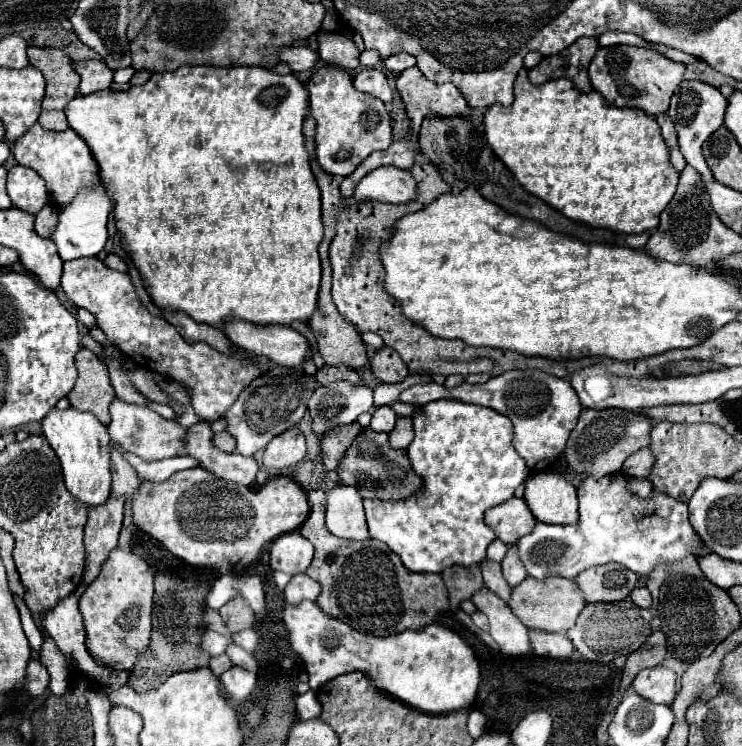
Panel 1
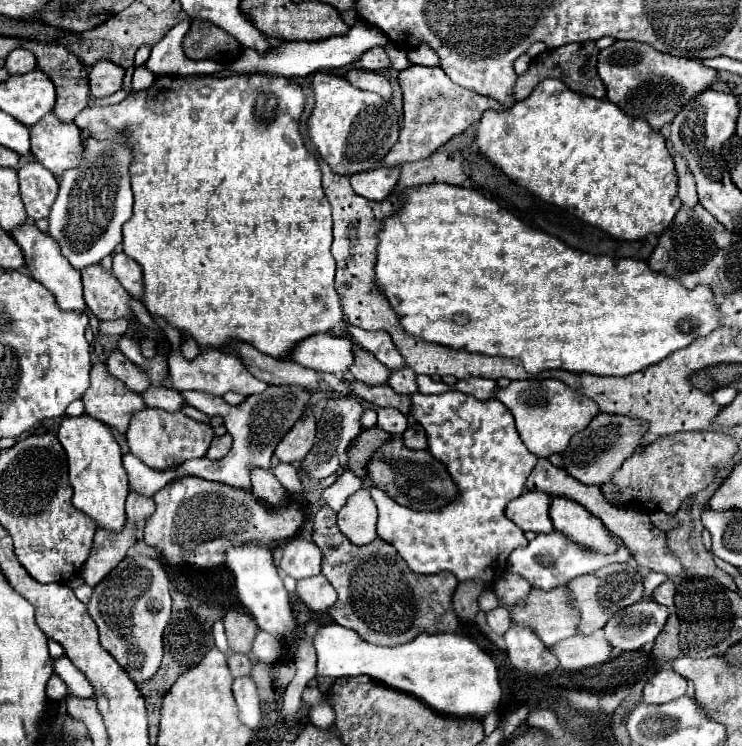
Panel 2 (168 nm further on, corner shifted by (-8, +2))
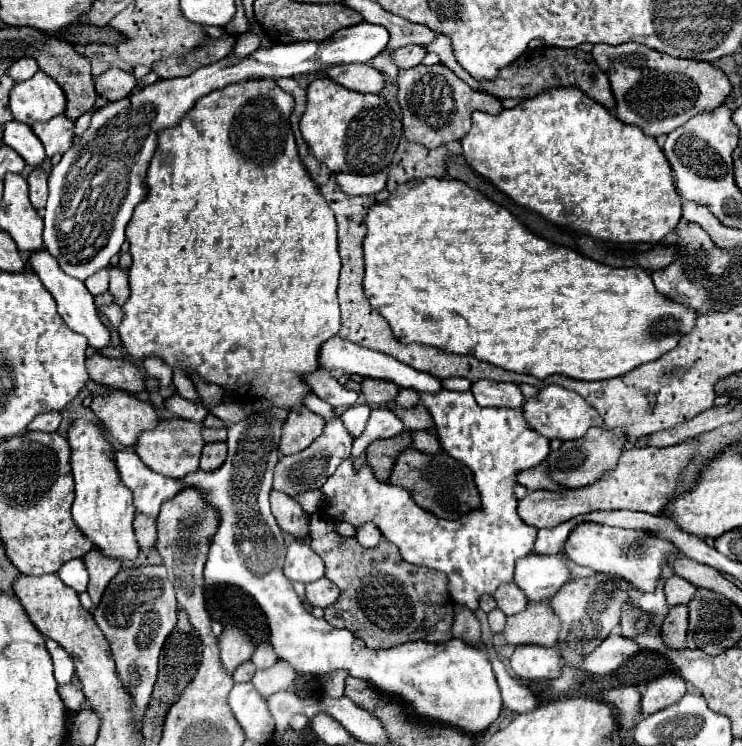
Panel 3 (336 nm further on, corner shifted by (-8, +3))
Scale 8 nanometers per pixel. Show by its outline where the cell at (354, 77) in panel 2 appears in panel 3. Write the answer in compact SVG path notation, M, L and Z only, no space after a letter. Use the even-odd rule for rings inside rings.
M350 64L350 66L334 66L326 68L326 76L334 82L342 84L344 88L356 92L372 92L380 94L384 88L384 76L370 64Z

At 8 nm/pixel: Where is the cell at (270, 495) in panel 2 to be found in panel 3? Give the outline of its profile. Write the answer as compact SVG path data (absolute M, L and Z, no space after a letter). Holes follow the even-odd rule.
M270 490L270 504L276 522L284 532L292 534L294 538L304 538L308 534L308 518L296 500L280 490Z

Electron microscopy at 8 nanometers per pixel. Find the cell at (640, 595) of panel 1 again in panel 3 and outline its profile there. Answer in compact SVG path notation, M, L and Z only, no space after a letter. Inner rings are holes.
M672 574L670 578L666 578L666 586L664 586L664 594L666 594L666 602L668 606L678 606L678 604L688 604L690 598L694 596L694 586L690 582L686 582L684 578Z

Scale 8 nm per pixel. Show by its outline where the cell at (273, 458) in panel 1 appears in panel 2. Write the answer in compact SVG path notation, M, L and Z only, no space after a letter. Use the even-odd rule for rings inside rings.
M306 413L278 443L274 455L284 463L300 463L312 449L314 435L316 435L316 419L312 413Z

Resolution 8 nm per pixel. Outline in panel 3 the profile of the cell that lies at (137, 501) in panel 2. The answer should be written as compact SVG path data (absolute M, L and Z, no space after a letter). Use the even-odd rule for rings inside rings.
M136 512L134 514L134 532L136 532L136 540L142 550L154 548L154 542L156 542L156 520L154 518Z

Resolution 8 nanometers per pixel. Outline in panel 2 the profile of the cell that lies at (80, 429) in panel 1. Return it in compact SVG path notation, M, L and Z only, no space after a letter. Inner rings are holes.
M90 415L64 417L58 431L58 439L68 455L70 485L74 487L72 505L84 515L88 515L98 527L108 529L110 533L122 531L122 527L126 525L124 503L130 493L130 487L126 471L122 467L120 445L116 443L110 427L98 419L92 419Z

